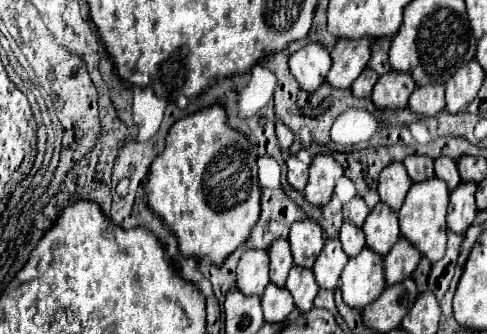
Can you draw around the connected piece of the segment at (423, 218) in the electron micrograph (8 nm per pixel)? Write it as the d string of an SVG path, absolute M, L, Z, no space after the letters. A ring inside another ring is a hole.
M428 179L422 183L414 183L406 195L406 201L402 209L398 211L400 221L400 233L404 239L408 239L426 259L438 261L444 257L446 251L446 207L448 207L450 191L444 181L440 179Z

